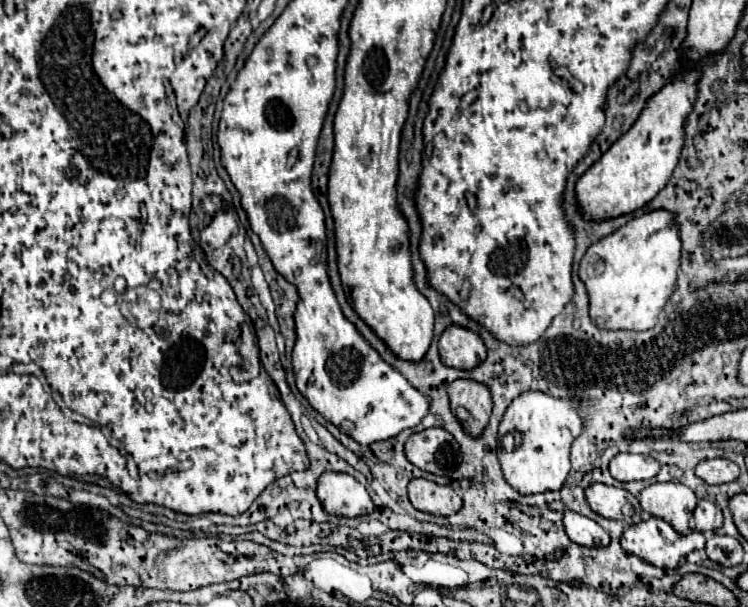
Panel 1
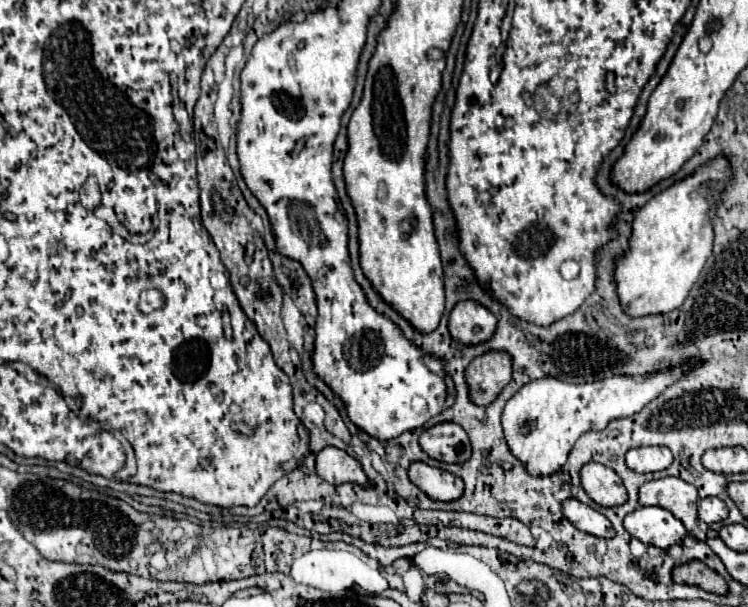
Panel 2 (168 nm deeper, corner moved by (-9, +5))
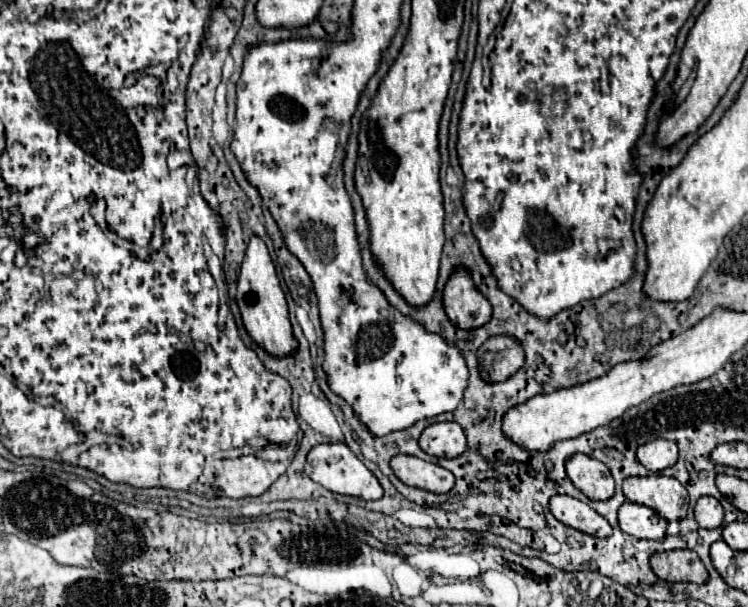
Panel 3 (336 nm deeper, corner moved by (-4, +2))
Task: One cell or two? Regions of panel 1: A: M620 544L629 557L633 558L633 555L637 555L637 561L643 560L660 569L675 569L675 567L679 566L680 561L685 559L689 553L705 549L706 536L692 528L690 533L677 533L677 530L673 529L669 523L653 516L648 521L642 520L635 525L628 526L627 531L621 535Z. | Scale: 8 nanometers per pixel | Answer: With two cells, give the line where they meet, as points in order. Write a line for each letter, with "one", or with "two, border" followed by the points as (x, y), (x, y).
A: one

